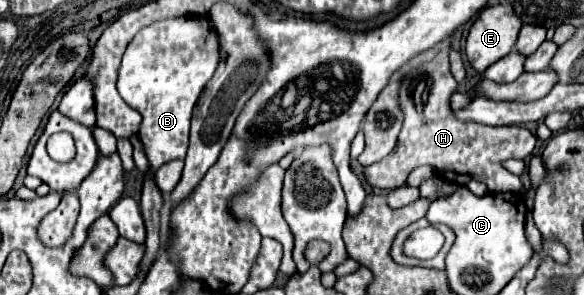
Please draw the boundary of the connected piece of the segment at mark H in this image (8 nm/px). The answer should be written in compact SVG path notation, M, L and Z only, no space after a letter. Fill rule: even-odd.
M441 46L441 48L431 52L431 58L419 56L419 66L405 68L405 72L401 76L401 84L399 84L399 96L397 96L401 112L405 116L403 128L399 134L399 142L393 148L391 156L387 156L381 162L375 162L375 164L365 168L367 182L375 188L391 190L391 188L405 184L405 180L413 168L417 168L421 164L429 164L441 176L445 176L445 180L455 182L455 184L467 184L469 180L479 180L479 182L489 186L489 192L523 194L523 184L519 180L519 176L507 172L501 166L501 162L509 160L509 158L527 158L533 152L537 138L525 126L517 126L517 124L493 128L493 126L483 126L483 124L475 124L475 122L461 122L455 118L453 110L449 108L449 96L451 96L451 92L455 92L457 82L451 74L451 68L449 68L449 50L451 50L451 46Z

